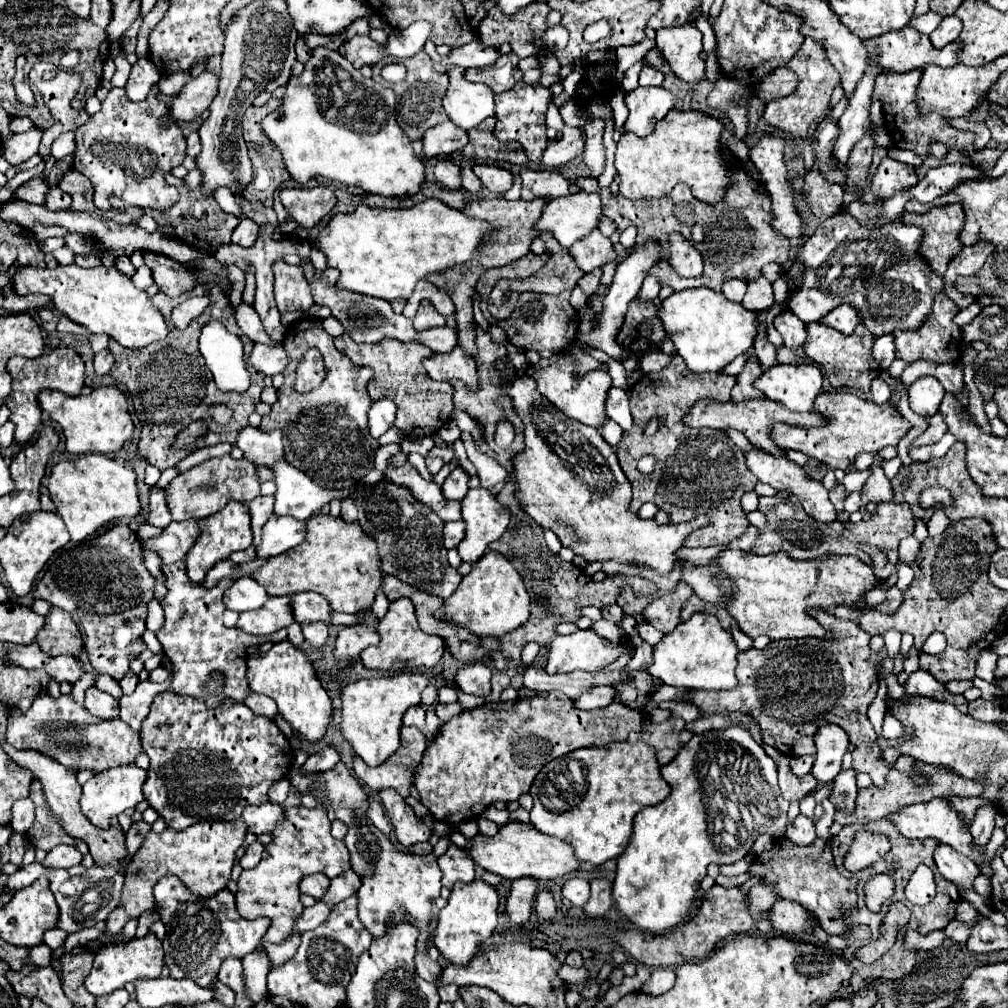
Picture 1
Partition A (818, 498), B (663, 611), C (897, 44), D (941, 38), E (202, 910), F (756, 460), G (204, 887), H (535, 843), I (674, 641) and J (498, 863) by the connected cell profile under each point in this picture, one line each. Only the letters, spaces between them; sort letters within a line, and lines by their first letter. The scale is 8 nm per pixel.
A F
B
C
D
E
G
H J
I

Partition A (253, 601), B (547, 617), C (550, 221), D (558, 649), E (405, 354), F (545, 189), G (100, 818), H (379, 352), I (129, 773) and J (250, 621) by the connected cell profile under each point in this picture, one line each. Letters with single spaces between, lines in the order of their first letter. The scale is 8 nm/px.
A
B
C
D
E H
F
G I
J

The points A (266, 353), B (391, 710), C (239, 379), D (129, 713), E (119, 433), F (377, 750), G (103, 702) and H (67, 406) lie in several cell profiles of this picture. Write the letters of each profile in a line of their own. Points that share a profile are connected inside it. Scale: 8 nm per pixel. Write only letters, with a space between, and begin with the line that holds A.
A
B F
C
D
E H
G

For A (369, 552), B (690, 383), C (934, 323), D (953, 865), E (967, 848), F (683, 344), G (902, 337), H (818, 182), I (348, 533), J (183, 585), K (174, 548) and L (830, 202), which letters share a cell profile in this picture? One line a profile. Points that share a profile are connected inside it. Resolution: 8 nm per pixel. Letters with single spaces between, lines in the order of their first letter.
A I
B
C G
D
E
F
H L
J
K

